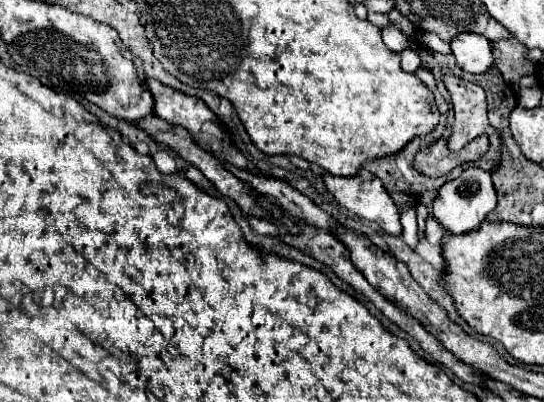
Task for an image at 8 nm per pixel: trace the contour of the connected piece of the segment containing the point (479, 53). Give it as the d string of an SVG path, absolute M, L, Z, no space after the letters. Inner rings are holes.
M457 35L457 39L451 43L451 53L457 61L457 67L467 73L485 73L489 67L493 67L491 41L483 35Z

